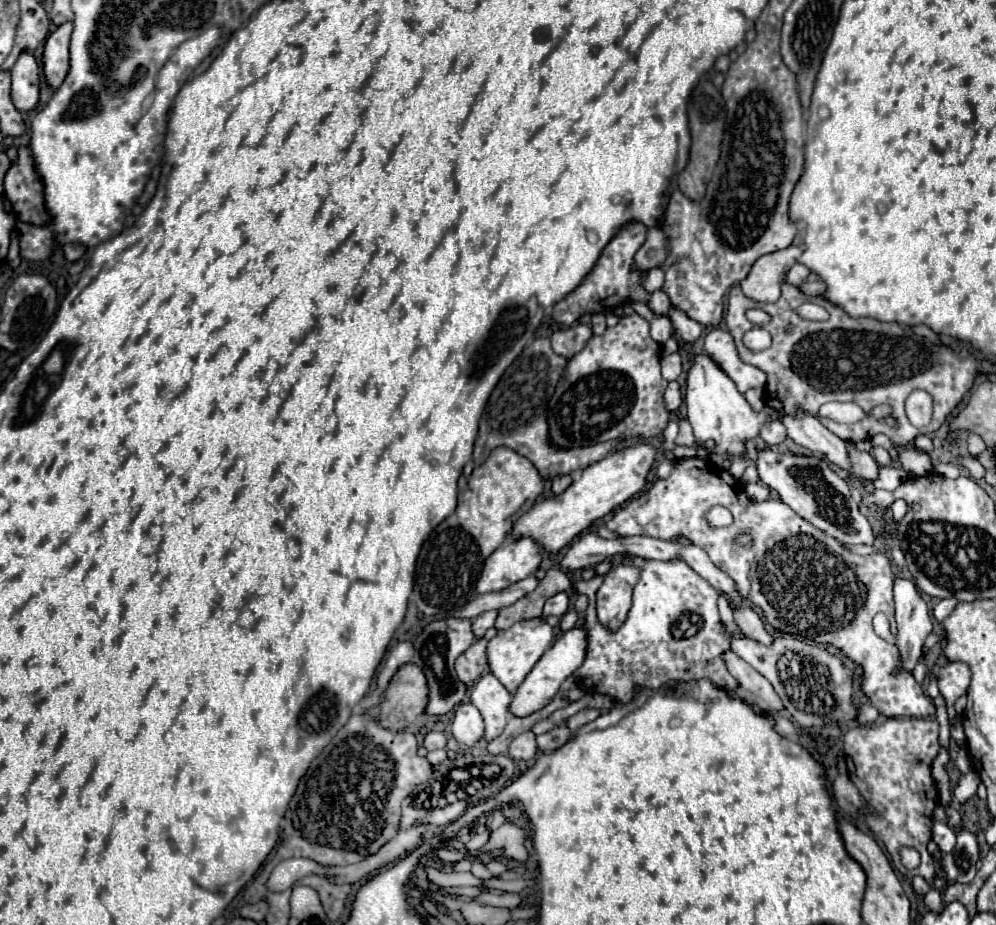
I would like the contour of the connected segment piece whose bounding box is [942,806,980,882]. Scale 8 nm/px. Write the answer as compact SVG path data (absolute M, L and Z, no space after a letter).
M946 806L946 812L950 816L948 824L952 828L958 828L958 832L956 832L958 844L954 846L954 850L950 854L942 856L942 868L944 868L946 876L954 882L972 882L976 876L976 862L980 858L976 836L964 828L960 814L952 806Z

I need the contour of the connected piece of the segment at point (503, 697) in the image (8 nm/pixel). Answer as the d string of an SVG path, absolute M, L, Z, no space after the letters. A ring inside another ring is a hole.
M486 672L476 680L472 692L470 692L470 702L480 710L484 722L486 722L486 734L482 742L490 742L498 738L506 726L508 720L508 704L512 700L512 694L500 684L500 680L492 674Z

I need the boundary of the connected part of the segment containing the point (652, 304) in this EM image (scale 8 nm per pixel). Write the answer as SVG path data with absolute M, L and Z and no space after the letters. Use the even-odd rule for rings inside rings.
M662 290L650 294L650 300L648 300L646 306L648 306L648 308L652 310L652 314L656 314L656 316L668 316L668 312L670 312L670 308L672 308L668 296L666 296Z

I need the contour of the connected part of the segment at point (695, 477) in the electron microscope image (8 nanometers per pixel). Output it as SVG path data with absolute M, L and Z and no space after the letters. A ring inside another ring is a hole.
M680 458L674 460L672 472L664 480L656 480L650 490L642 492L638 498L624 504L614 516L606 522L606 526L618 536L652 536L660 540L672 540L676 534L688 538L692 544L704 548L710 560L726 572L738 586L738 592L758 606L768 622L768 626L778 634L792 634L792 636L806 636L818 644L830 644L838 648L846 658L862 668L862 692L870 698L870 702L878 708L884 716L920 716L928 718L934 716L934 704L924 694L920 684L914 680L910 672L892 674L898 666L898 648L896 644L886 642L880 638L872 628L872 618L876 612L884 612L890 620L890 630L896 634L894 622L894 598L892 598L892 570L890 560L882 554L868 554L858 556L848 552L836 538L826 536L824 532L816 530L812 524L802 520L790 506L780 500L768 498L764 502L752 502L746 492L742 490L740 482L734 480L724 468L714 466L714 462L704 458ZM712 506L726 506L734 522L728 528L710 528L706 522L706 512ZM750 530L754 542L750 548L742 548L734 542L738 532Z

